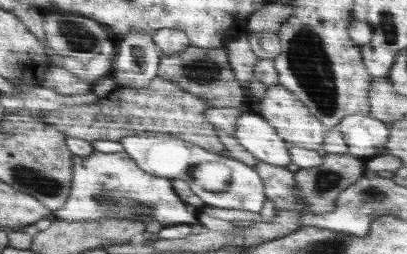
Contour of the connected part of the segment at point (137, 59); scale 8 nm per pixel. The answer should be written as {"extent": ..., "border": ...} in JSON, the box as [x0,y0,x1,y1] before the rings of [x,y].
{"extent":[110,32,165,88],"border":[[[133,32],[116,40],[116,59],[110,75],[116,88],[147,87],[150,81],[158,76],[160,59],[165,55],[163,50],[154,42],[152,34]]]}

